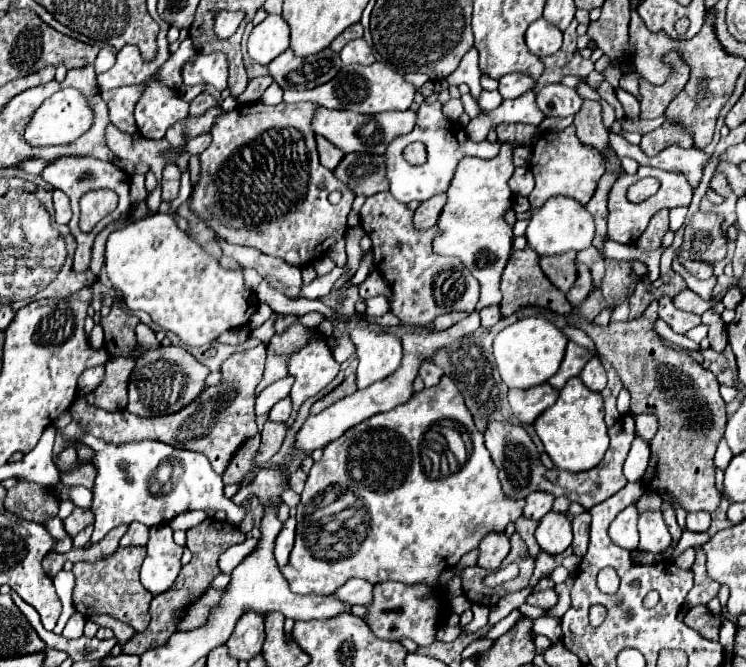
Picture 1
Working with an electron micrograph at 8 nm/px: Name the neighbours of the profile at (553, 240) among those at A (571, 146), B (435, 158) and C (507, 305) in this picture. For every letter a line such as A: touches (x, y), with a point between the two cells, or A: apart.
A: touches (556, 196)
B: apart
C: touches (533, 250)

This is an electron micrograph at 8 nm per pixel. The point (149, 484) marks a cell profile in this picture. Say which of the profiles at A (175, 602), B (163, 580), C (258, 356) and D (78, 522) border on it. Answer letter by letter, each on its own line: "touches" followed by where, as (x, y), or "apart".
A: touches (231, 524)
B: touches (158, 524)
C: touches (163, 442)
D: touches (92, 516)

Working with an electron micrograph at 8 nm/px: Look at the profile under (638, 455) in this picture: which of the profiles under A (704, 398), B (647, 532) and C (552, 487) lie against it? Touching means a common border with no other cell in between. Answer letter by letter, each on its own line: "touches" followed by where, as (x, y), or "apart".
A: touches (647, 463)
B: apart
C: touches (625, 460)

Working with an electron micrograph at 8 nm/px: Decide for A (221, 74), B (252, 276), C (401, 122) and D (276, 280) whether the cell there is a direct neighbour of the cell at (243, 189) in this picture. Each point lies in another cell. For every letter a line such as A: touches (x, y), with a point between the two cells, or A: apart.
A: apart
B: apart
C: touches (311, 120)
D: touches (270, 255)

